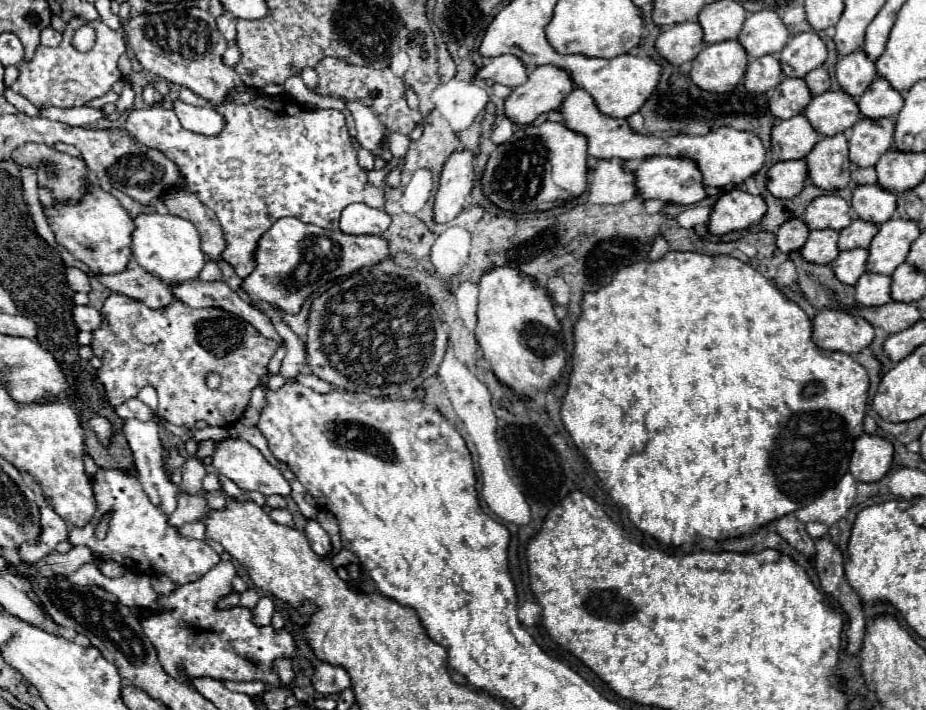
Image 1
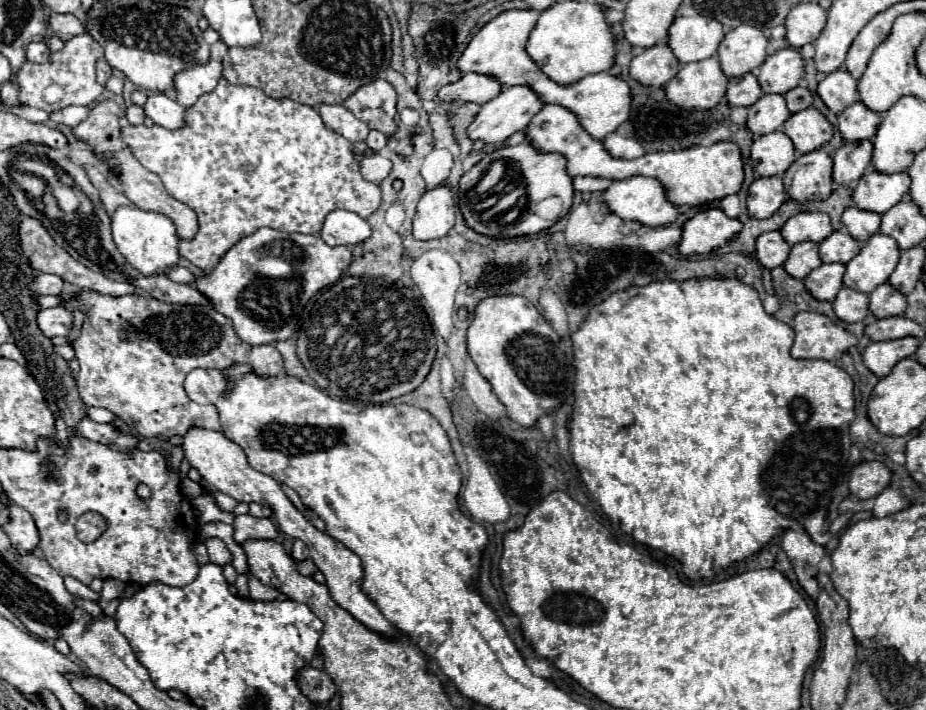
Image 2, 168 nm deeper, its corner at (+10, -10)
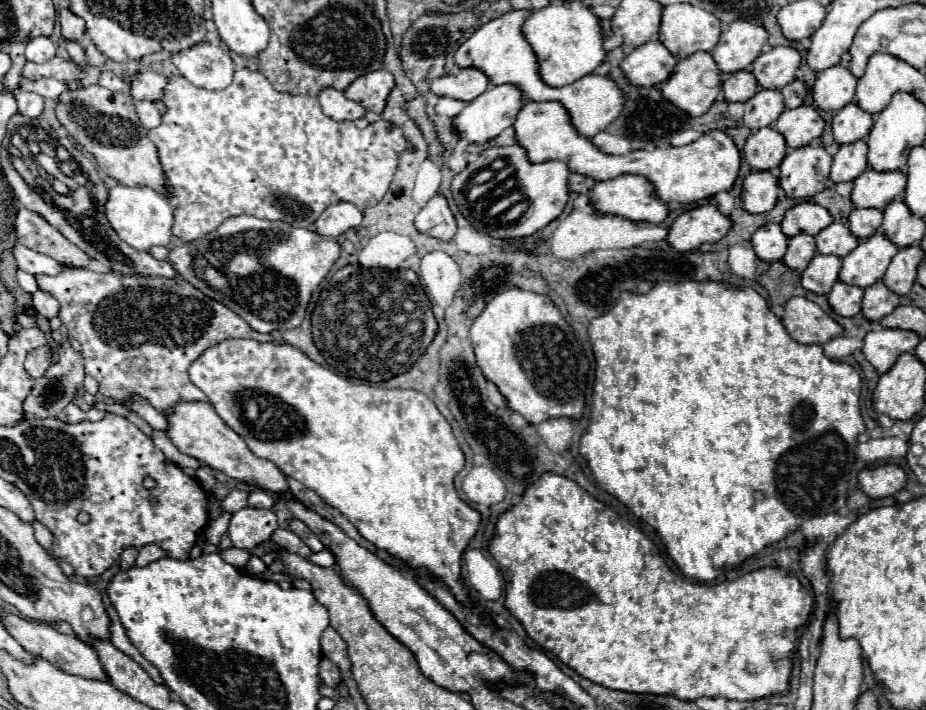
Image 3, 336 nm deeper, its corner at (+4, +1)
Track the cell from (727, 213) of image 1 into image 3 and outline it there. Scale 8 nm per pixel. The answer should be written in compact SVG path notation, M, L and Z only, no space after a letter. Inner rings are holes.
M706 204L680 214L670 226L666 242L678 252L690 252L704 242L714 244L722 240L730 226L732 222L728 222L728 216L724 216L714 204Z

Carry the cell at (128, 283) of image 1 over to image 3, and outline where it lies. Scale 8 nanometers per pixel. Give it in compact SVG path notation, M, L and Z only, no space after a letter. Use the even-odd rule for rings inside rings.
M18 208L14 228L20 244L72 268L88 266L90 260L88 254L82 252L72 242L68 242L68 238L64 238L54 226L50 226L44 218L40 218L40 214L26 208Z

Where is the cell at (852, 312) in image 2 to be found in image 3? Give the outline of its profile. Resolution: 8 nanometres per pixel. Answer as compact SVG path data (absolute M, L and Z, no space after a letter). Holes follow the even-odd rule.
M836 282L828 294L828 304L838 316L856 316L862 310L864 290L844 282Z

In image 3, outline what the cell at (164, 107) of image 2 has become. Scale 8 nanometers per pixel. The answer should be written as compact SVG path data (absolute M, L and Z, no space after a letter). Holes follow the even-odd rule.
M136 72L134 76L126 76L124 82L130 86L128 94L134 100L160 100L160 90L164 88L164 78L162 74L156 72Z

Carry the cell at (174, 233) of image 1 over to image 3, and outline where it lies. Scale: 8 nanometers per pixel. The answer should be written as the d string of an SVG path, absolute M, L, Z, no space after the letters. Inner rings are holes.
M116 184L108 188L108 200L106 200L106 218L110 226L116 230L118 238L126 244L134 246L136 250L148 250L150 246L166 246L172 238L172 206L168 206L168 200L154 192L148 186L122 186Z

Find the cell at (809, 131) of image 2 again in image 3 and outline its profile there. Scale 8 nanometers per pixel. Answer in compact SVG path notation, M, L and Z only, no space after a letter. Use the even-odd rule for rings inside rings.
M798 106L794 110L784 110L774 128L784 136L788 148L800 148L822 136L824 120L818 116L816 108Z

